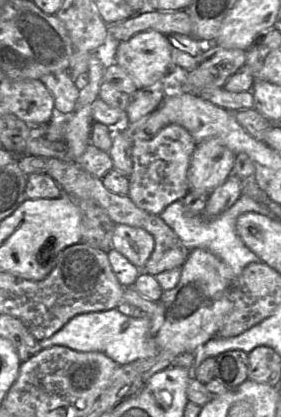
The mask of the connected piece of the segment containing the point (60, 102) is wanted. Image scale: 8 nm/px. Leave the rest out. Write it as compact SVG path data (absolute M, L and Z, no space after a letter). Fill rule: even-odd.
M67 70L46 74L40 80L54 97L54 107L58 112L74 111L80 90Z

